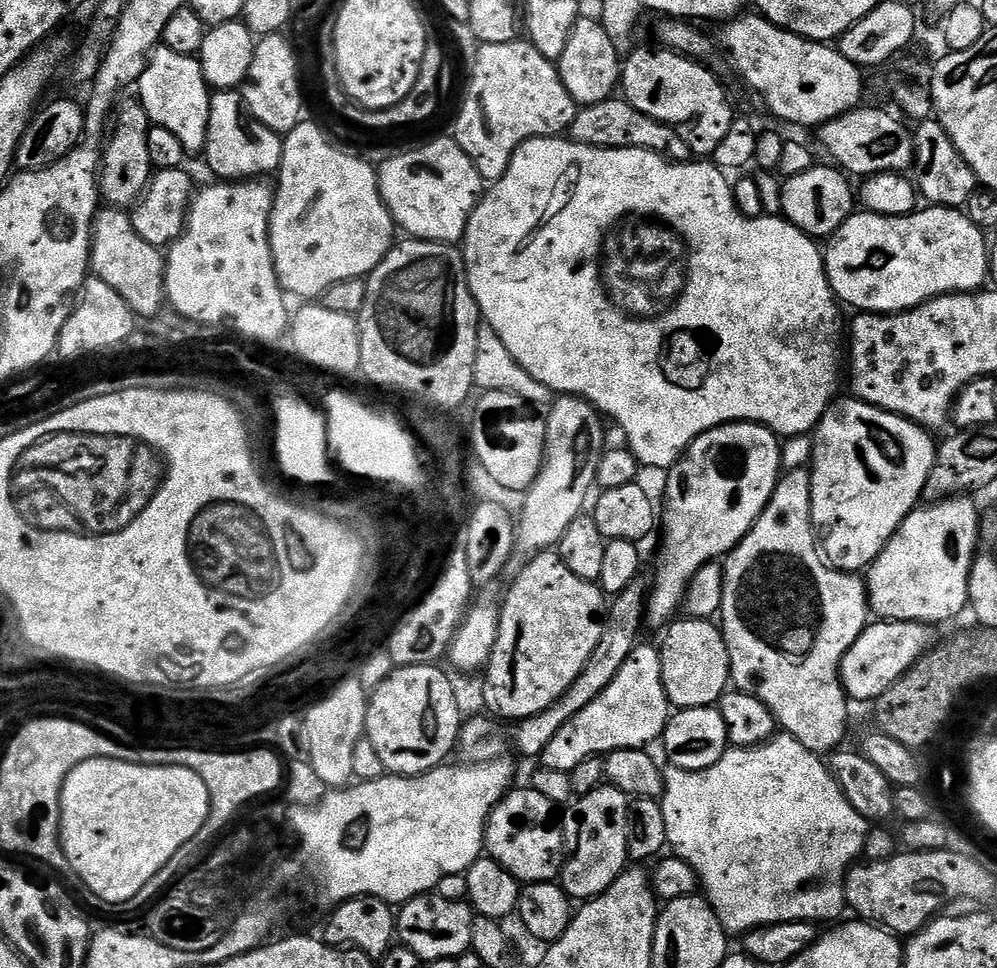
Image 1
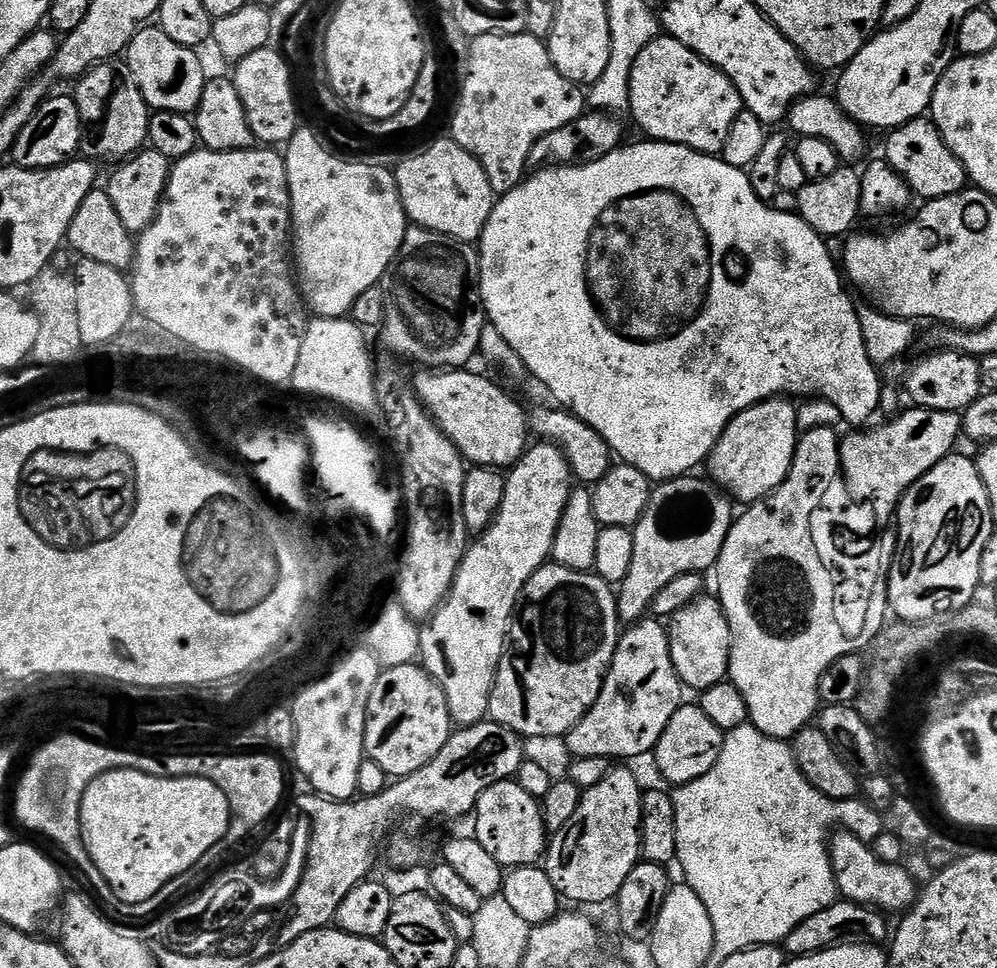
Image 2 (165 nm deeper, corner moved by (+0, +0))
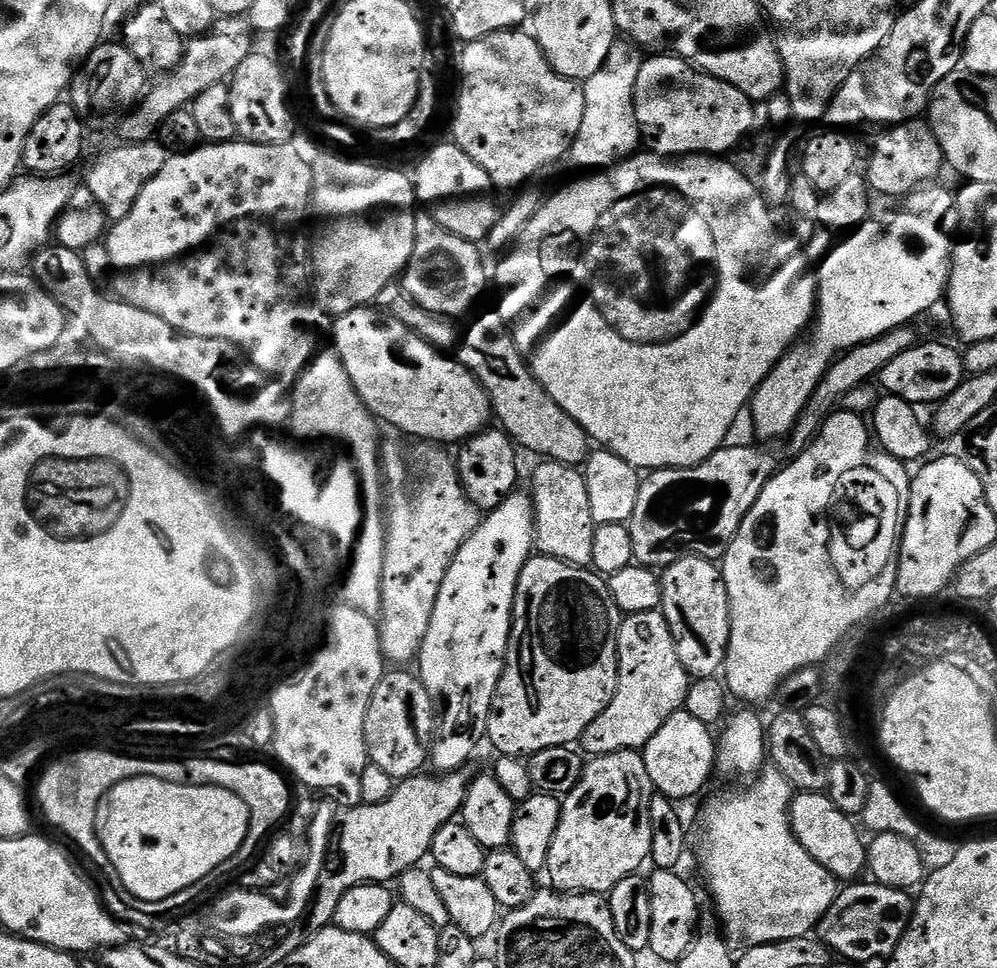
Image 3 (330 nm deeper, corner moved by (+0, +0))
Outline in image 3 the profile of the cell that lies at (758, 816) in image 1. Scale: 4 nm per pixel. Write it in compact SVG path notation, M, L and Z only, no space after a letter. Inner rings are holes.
M774 766L765 767L748 783L752 782L745 788L718 793L704 812L704 876L708 879L708 892L724 923L723 935L733 945L744 948L809 935L836 901L838 891L836 877L806 854L794 834L788 813L794 795L792 783Z

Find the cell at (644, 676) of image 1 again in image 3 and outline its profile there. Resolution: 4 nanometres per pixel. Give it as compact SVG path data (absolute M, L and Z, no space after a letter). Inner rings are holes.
M663 611L625 615L620 622L618 650L620 651L620 669L614 698L610 706L606 706L606 710L602 710L602 714L598 714L594 722L590 722L590 726L582 737L582 745L584 744L585 748L583 751L592 758L615 752L644 749L646 742L650 742L650 738L654 738L658 730L662 730L662 722L666 722L670 714L683 709L684 699L688 693L690 677L688 671L682 666L682 662L678 662L678 650L674 646L674 638L670 634L670 626L666 622Z

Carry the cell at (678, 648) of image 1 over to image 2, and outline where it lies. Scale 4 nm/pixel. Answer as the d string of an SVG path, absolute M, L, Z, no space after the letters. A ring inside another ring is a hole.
M702 594L688 606L682 606L670 618L667 625L670 642L670 658L674 662L674 670L678 674L681 685L685 689L693 688L696 694L705 692L710 686L723 684L728 680L730 666L730 626L715 595Z

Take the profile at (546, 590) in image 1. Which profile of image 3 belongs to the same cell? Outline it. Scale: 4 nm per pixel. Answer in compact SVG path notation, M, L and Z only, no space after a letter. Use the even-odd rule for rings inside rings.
M539 554L533 555L526 562L522 574L518 578L516 597L512 607L512 638L508 645L508 659L504 666L504 672L500 675L500 681L494 694L492 713L488 719L487 739L497 748L500 756L514 756L517 758L531 758L538 754L538 750L550 750L554 746L563 748L575 745L583 737L585 730L610 706L610 702L616 693L618 682L618 670L620 669L620 651L618 650L618 634L620 633L620 622L622 613L614 602L614 598L608 589L608 581L605 577L588 568L575 568L573 564L567 564L561 560L555 560L549 556Z

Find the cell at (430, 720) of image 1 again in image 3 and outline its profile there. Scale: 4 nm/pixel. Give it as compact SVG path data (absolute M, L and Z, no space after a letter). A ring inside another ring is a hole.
M408 670L389 671L378 682L378 686L374 690L374 698L370 702L366 714L364 737L368 747L369 761L382 770L386 770L386 774L390 774L392 779L397 782L417 775L423 769L420 767L429 763L437 719L438 713L432 703L432 696L425 690L421 680L413 673L411 676Z

